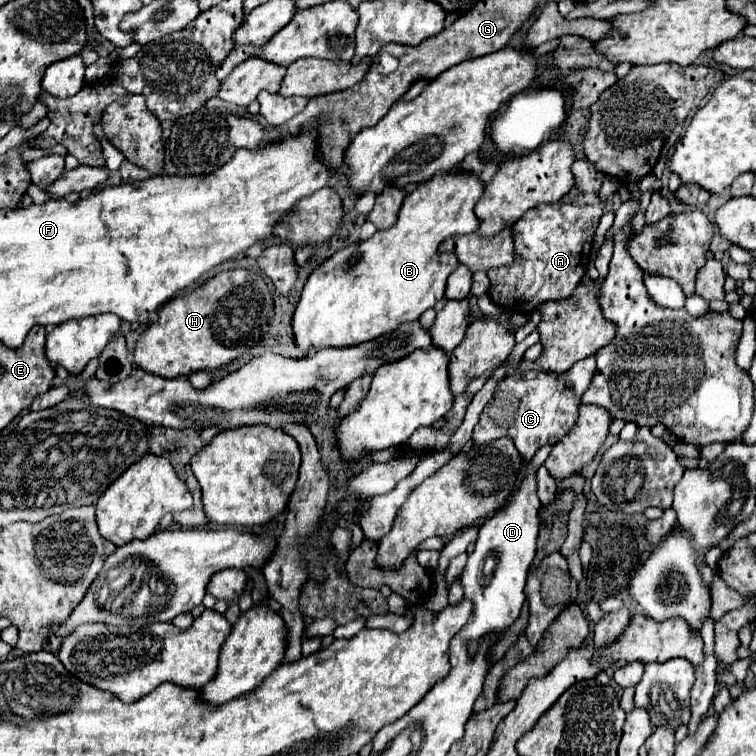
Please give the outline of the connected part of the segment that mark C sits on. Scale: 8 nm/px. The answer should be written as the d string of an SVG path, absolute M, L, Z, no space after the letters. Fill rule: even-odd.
M590 355L572 365L562 375L542 371L528 371L524 375L516 373L510 377L506 375L496 387L494 397L484 407L480 421L474 427L472 441L475 445L484 445L500 437L510 437L518 453L522 453L522 459L530 461L542 445L558 441L574 427L578 419L578 405L582 393L588 389L592 381L594 367L596 359Z

